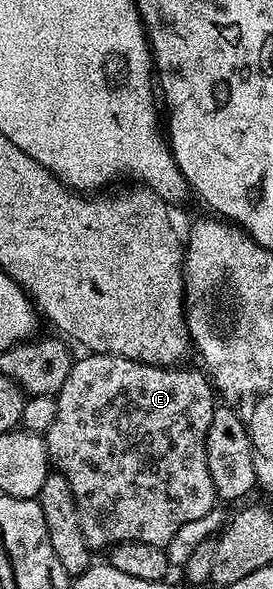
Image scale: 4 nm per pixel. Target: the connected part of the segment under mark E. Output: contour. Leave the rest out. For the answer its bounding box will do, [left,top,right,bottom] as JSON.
[46,352,218,551]

